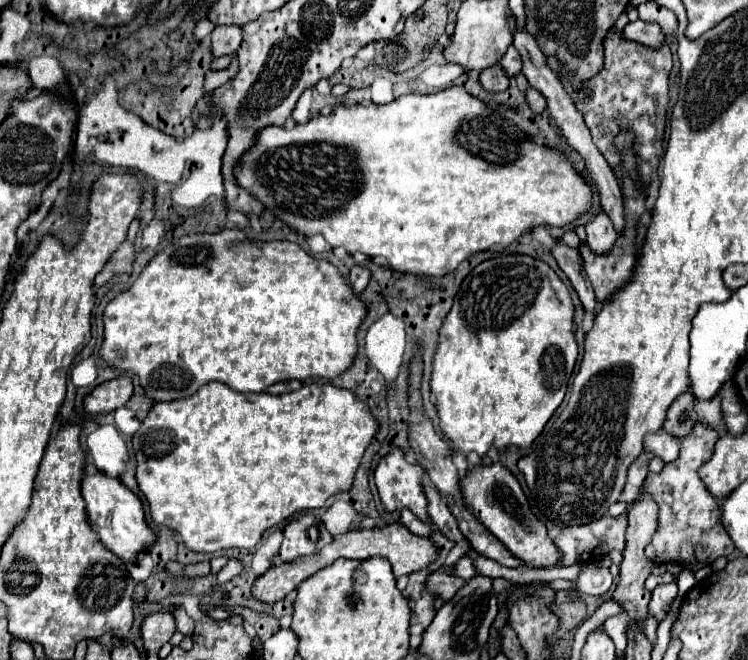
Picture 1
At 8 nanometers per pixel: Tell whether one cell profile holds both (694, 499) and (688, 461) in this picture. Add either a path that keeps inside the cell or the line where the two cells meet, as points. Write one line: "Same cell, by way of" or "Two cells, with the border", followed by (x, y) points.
Same cell, by way of (693, 479)

